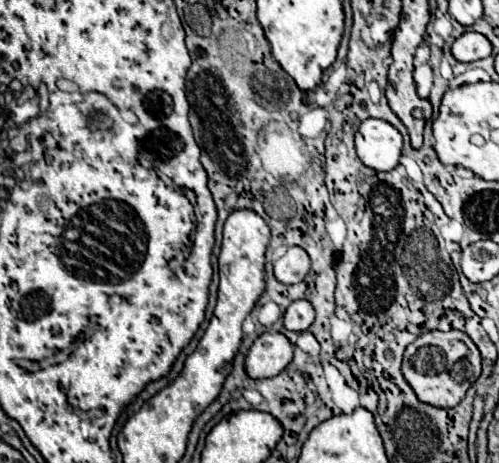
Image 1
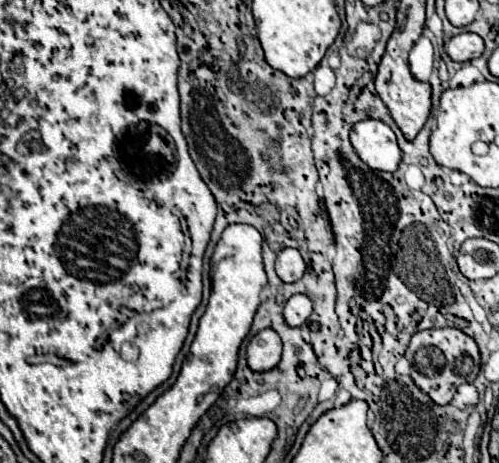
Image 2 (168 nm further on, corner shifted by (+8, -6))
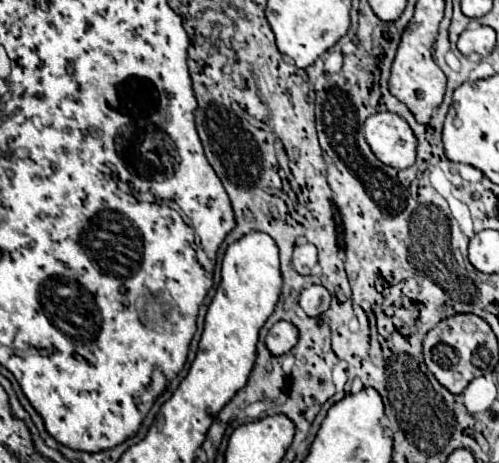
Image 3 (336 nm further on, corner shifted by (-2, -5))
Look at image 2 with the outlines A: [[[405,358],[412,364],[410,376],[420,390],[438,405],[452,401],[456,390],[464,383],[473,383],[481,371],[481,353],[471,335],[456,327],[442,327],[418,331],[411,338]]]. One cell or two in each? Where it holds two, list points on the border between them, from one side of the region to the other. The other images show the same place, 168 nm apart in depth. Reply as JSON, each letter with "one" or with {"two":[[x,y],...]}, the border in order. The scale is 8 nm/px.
{"A":"one"}

